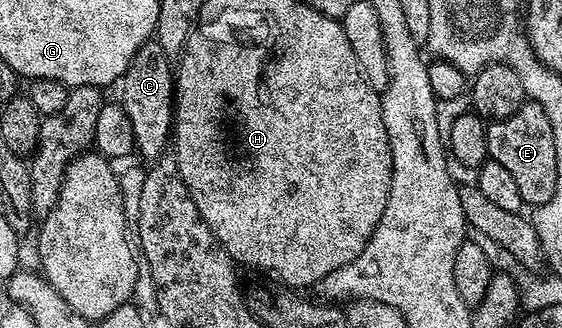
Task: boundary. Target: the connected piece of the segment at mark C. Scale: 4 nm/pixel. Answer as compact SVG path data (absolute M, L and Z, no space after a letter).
M151 41L140 47L136 57L128 65L128 69L122 74L120 88L122 96L120 102L124 113L128 113L128 121L132 121L132 133L137 154L143 155L149 161L157 161L163 158L165 149L172 139L172 124L174 122L174 77L175 64L164 53L164 49Z

